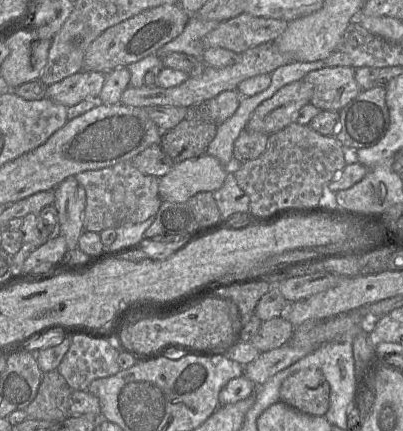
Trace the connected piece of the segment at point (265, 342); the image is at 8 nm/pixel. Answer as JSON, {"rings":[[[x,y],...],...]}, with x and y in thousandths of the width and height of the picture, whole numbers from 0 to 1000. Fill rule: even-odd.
{"rings":[[[700,735],[650,745],[650,754],[620,794],[643,817],[660,817],[707,800],[730,770],[730,756]]]}

